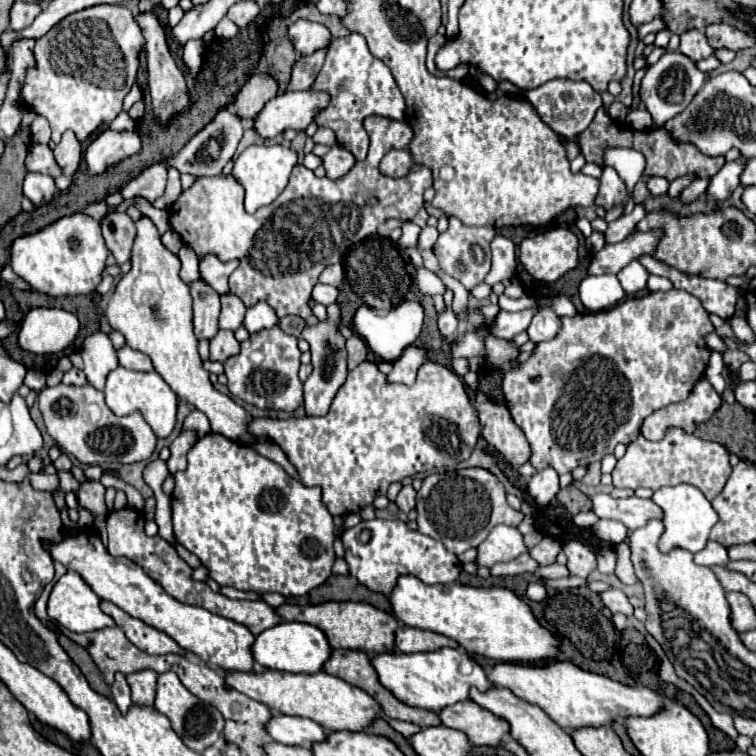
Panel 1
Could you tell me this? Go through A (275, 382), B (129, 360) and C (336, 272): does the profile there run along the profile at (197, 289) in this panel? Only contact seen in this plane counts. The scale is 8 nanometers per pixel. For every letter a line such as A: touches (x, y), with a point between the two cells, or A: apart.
A: apart
B: apart
C: apart

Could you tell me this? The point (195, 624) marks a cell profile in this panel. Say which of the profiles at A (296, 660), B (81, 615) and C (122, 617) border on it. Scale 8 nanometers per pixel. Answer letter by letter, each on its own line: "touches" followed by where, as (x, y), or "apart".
A: touches (252, 652)
B: touches (86, 583)
C: touches (145, 623)

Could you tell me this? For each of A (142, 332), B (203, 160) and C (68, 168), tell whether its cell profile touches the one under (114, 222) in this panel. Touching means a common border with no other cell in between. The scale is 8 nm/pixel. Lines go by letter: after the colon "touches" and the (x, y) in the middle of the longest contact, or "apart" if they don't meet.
A: touches (134, 240)
B: apart
C: apart

